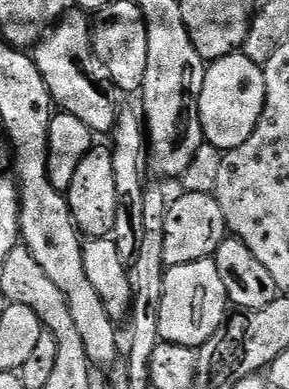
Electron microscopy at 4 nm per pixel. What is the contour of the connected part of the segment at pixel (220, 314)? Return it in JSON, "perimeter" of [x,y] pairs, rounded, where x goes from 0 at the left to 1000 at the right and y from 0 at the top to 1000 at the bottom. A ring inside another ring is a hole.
{"perimeter":[[[740,663],[623,674],[574,697],[557,771],[554,853],[561,877],[609,889],[699,895],[772,846],[792,815],[782,725]]]}

